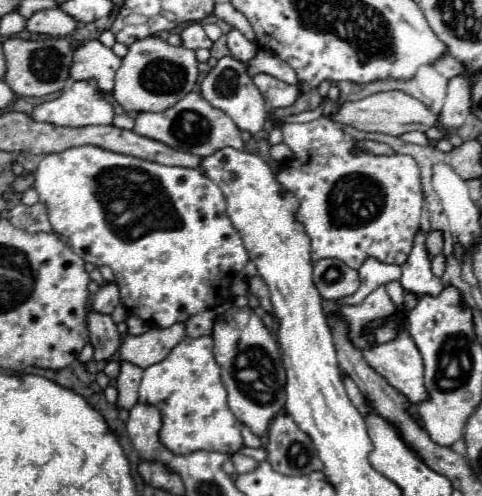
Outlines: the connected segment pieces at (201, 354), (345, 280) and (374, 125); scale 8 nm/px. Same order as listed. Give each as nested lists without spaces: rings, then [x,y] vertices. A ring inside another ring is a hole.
[[[185,337],[161,363],[151,365],[145,369],[145,375],[139,385],[139,403],[153,405],[161,411],[161,429],[159,439],[161,443],[175,455],[187,455],[199,449],[207,451],[221,451],[221,453],[237,453],[243,447],[241,437],[241,423],[235,419],[227,405],[227,391],[221,383],[221,373],[217,373],[215,357],[211,351],[211,337]]]
[[[323,259],[315,263],[313,269],[313,283],[319,289],[323,299],[343,299],[353,295],[359,285],[357,271],[343,265],[343,261]]]
[[[383,91],[383,93],[363,97],[359,101],[349,101],[347,105],[339,107],[333,119],[341,125],[353,125],[355,129],[361,129],[361,131],[377,131],[377,133],[387,133],[395,137],[401,137],[407,131],[425,133],[431,127],[439,127],[439,115],[403,91]]]

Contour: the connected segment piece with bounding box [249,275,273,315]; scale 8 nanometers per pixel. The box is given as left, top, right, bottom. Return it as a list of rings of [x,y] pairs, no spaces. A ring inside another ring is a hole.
[[[255,275],[255,279],[253,279],[253,277],[249,279],[249,291],[259,299],[259,305],[261,305],[267,313],[273,315],[273,307],[271,307],[271,299],[269,299],[269,289],[267,289],[265,281],[263,281],[259,275]]]

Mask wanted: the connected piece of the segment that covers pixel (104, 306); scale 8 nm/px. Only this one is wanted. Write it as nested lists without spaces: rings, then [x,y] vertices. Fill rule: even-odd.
[[[105,283],[99,293],[93,297],[93,309],[97,313],[105,313],[105,315],[111,315],[113,309],[119,305],[119,289],[117,285],[113,283]]]

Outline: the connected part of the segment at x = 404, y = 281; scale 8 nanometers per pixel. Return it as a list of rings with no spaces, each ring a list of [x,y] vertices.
[[[417,233],[415,237],[415,247],[409,255],[409,259],[401,265],[401,287],[403,291],[413,293],[417,299],[425,297],[425,295],[439,295],[443,291],[443,285],[439,281],[439,277],[435,277],[431,273],[431,261],[427,257],[427,249],[423,245],[423,233]]]

